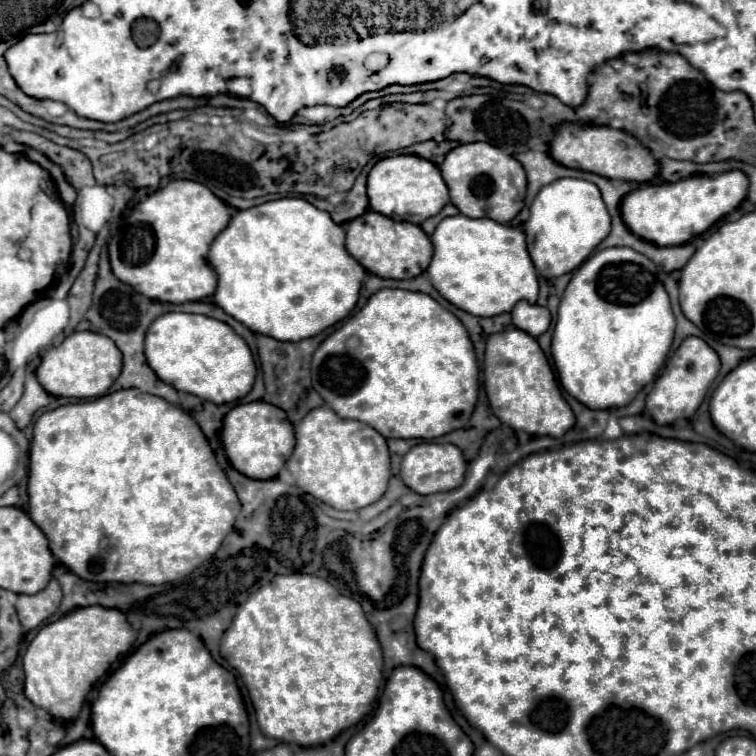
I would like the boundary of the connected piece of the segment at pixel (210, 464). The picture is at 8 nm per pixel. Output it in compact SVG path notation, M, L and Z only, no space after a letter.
M122 389L92 401L68 403L58 409L46 411L34 423L34 437L30 443L30 465L28 465L28 515L42 529L50 541L50 551L54 557L64 563L74 575L84 581L94 583L140 583L140 585L164 585L178 581L198 569L208 561L222 545L224 537L232 531L234 521L240 513L240 503L234 493L234 487L226 479L226 473L216 463L216 457L198 427L198 423L180 407L170 405L162 397L142 393L138 389Z

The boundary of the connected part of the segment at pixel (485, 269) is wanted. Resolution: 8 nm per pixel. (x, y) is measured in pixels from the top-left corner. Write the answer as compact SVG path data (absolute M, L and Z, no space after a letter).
M454 215L442 219L430 239L434 255L426 273L434 289L458 309L478 317L494 317L512 311L520 299L536 303L538 275L520 227L496 223L488 217L470 219Z

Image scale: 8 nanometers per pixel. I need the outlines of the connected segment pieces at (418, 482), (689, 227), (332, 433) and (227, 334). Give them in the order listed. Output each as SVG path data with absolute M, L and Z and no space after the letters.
M420 443L404 455L402 467L400 467L400 477L412 491L416 491L420 495L430 495L430 493L450 491L450 489L458 487L464 479L464 471L466 471L466 461L462 457L462 451L456 445Z
M730 171L722 175L692 175L680 179L678 183L658 183L644 185L626 199L622 199L622 221L634 235L646 239L658 247L672 247L690 243L694 237L702 235L730 211L734 211L748 193L748 177L742 171Z
M316 407L294 431L296 447L286 461L286 469L304 493L340 511L362 509L384 495L390 479L390 457L386 439L370 425L340 419L330 407Z
M164 313L146 331L146 361L150 369L178 391L192 393L216 405L242 399L254 385L256 363L244 339L222 321L194 313Z

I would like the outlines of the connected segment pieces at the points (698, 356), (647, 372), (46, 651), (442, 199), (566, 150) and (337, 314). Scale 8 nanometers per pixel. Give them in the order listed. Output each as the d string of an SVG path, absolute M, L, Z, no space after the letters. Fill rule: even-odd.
M688 337L682 341L682 345L676 349L676 353L666 363L662 375L656 379L648 399L646 399L646 411L652 417L656 425L672 425L678 419L690 419L700 403L704 401L710 383L716 379L720 369L720 359L712 347L708 347L706 341L700 337Z
M630 247L596 251L574 271L560 299L550 347L558 381L588 409L626 407L664 365L674 327L668 293L650 259Z
M104 607L76 609L62 619L44 625L26 649L24 667L24 695L48 715L62 723L72 723L80 707L96 683L120 655L128 653L136 641L136 631L128 625L124 613Z
M396 155L380 159L368 173L368 199L372 211L414 225L420 225L432 215L438 215L438 211L450 201L448 187L438 167L416 155Z
M562 123L550 141L550 155L564 167L574 167L590 171L608 179L622 179L632 183L646 183L658 177L658 161L652 157L648 147L644 147L634 135L626 131L616 131L610 127L588 127Z
M284 197L236 211L228 227L210 245L208 261L218 273L218 289L214 293L218 307L254 333L292 343L314 337L348 317L358 303L366 275L366 269L350 257L344 247L344 229L336 225L326 211L316 209L300 197Z

